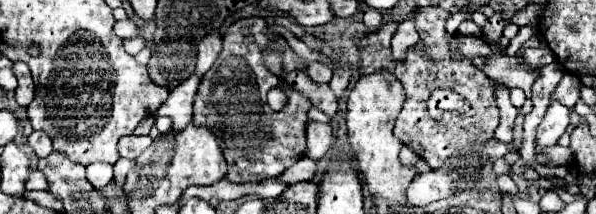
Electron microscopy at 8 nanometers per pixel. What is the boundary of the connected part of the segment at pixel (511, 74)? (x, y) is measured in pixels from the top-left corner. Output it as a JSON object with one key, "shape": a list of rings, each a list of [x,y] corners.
{"shape":[[[493,54],[489,58],[475,56],[473,64],[481,68],[491,80],[497,80],[509,88],[521,88],[527,98],[531,96],[531,86],[535,78],[539,76],[539,68],[529,68],[525,62],[521,62],[519,56],[507,56],[507,54]]]}

